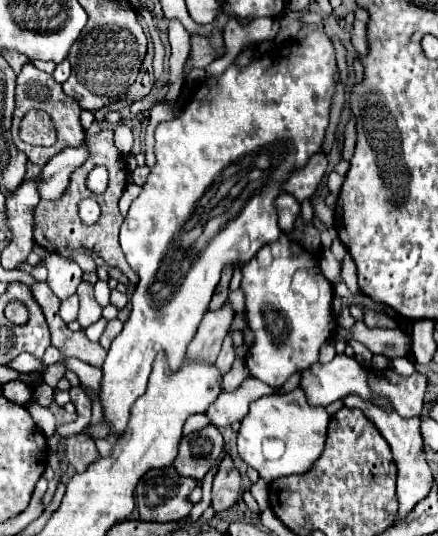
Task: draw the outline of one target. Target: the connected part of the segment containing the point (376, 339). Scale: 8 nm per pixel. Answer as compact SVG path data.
M358 321L350 331L344 331L344 329L336 331L338 339L346 339L348 335L352 335L360 343L364 343L374 355L384 355L388 359L406 357L410 351L410 337L406 333L402 333L400 329L394 329L394 331L368 329L362 321Z

